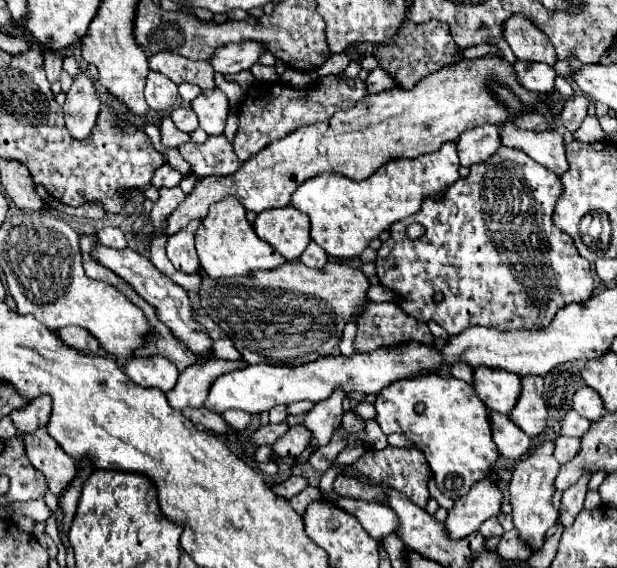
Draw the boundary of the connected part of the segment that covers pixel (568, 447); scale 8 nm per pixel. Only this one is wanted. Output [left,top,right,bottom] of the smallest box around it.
[554,436,580,464]

